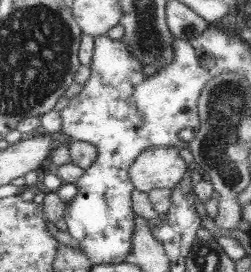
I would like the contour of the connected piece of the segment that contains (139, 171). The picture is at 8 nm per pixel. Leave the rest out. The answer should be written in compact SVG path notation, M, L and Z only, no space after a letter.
M154 147L141 152L130 165L129 177L136 190L173 189L188 172L179 147Z

